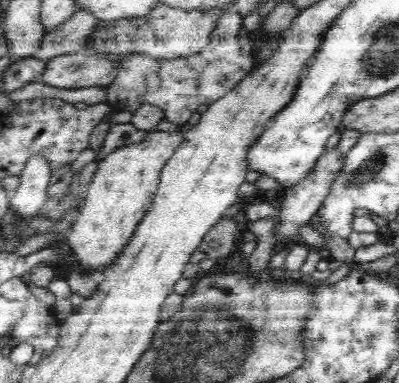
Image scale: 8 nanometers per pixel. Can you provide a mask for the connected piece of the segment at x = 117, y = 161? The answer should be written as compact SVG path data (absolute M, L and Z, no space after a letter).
M145 130L144 137L133 145L120 146L98 161L82 208L74 216L71 230L65 233L63 245L75 261L89 267L91 272L111 266L124 249L151 207L158 190L160 175L171 154L183 143L186 134L177 130L161 132Z

